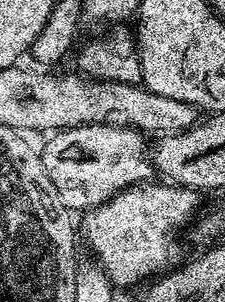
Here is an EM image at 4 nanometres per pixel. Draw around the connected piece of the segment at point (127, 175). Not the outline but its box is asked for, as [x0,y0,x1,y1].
[40,122,155,212]

